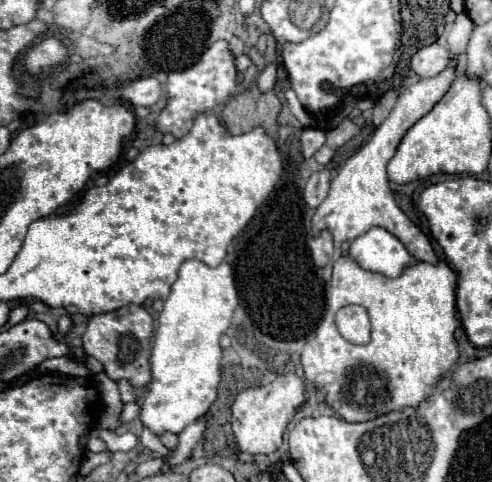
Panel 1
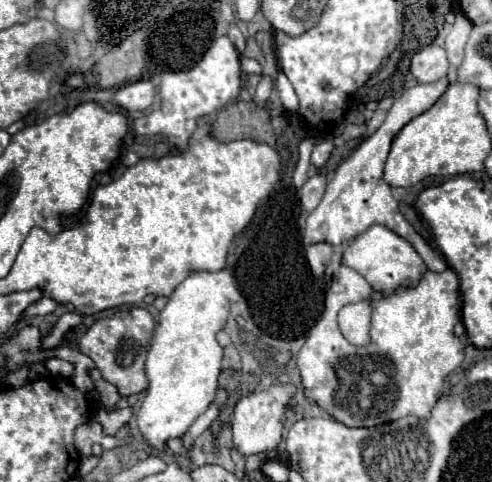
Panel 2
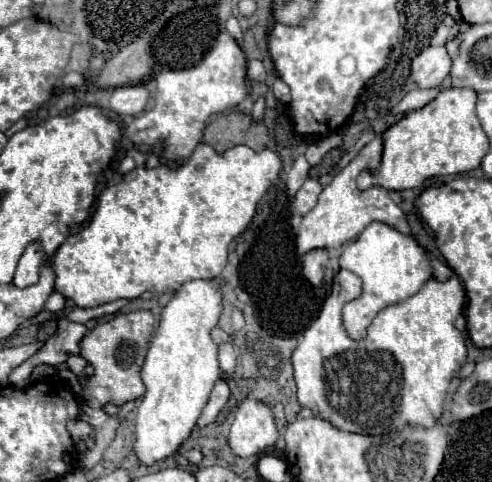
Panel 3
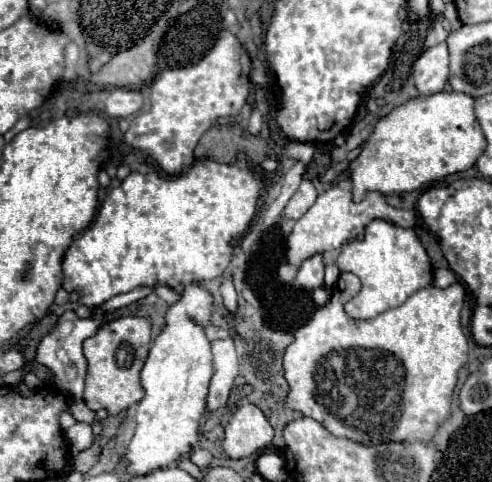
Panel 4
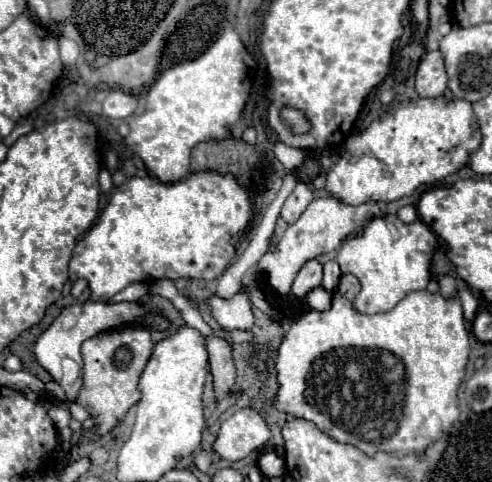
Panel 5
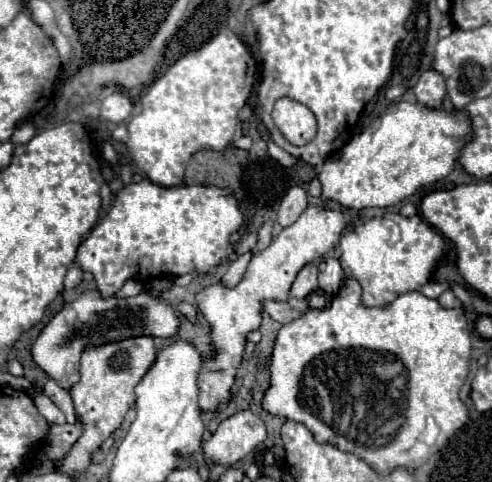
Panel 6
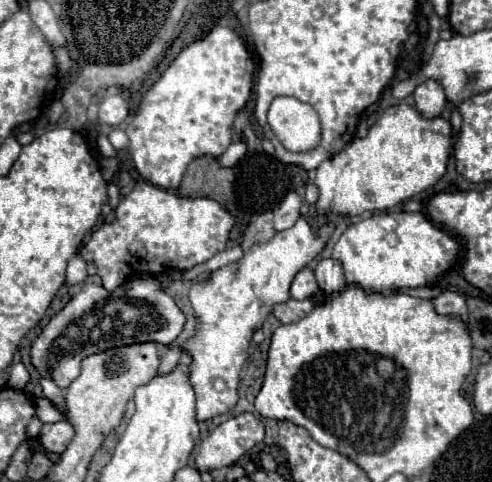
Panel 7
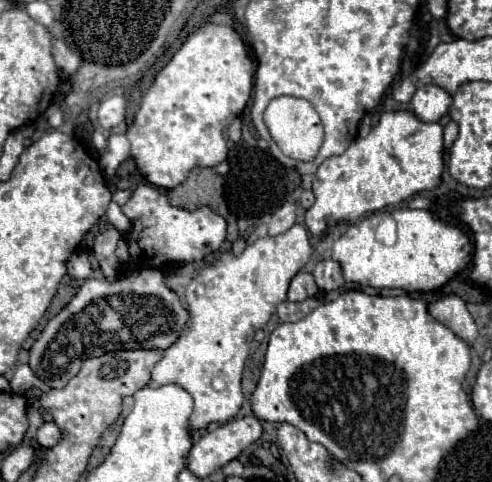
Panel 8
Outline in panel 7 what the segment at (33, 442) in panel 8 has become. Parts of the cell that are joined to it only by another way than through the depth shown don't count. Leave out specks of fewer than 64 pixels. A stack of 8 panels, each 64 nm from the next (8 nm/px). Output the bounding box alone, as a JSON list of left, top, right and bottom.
[40,422,74,454]

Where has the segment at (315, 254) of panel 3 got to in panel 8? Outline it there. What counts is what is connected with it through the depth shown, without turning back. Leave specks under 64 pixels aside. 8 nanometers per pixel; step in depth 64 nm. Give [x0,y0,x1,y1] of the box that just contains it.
[288,272,318,302]

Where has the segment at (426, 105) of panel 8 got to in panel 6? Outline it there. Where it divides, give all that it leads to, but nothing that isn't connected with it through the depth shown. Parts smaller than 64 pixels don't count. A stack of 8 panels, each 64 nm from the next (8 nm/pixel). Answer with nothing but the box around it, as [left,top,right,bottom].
[412,70,446,108]

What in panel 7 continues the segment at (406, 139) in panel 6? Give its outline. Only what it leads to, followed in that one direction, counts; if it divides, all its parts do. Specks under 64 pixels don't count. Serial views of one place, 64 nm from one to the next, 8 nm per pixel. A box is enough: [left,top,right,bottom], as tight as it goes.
[316,104,456,216]

